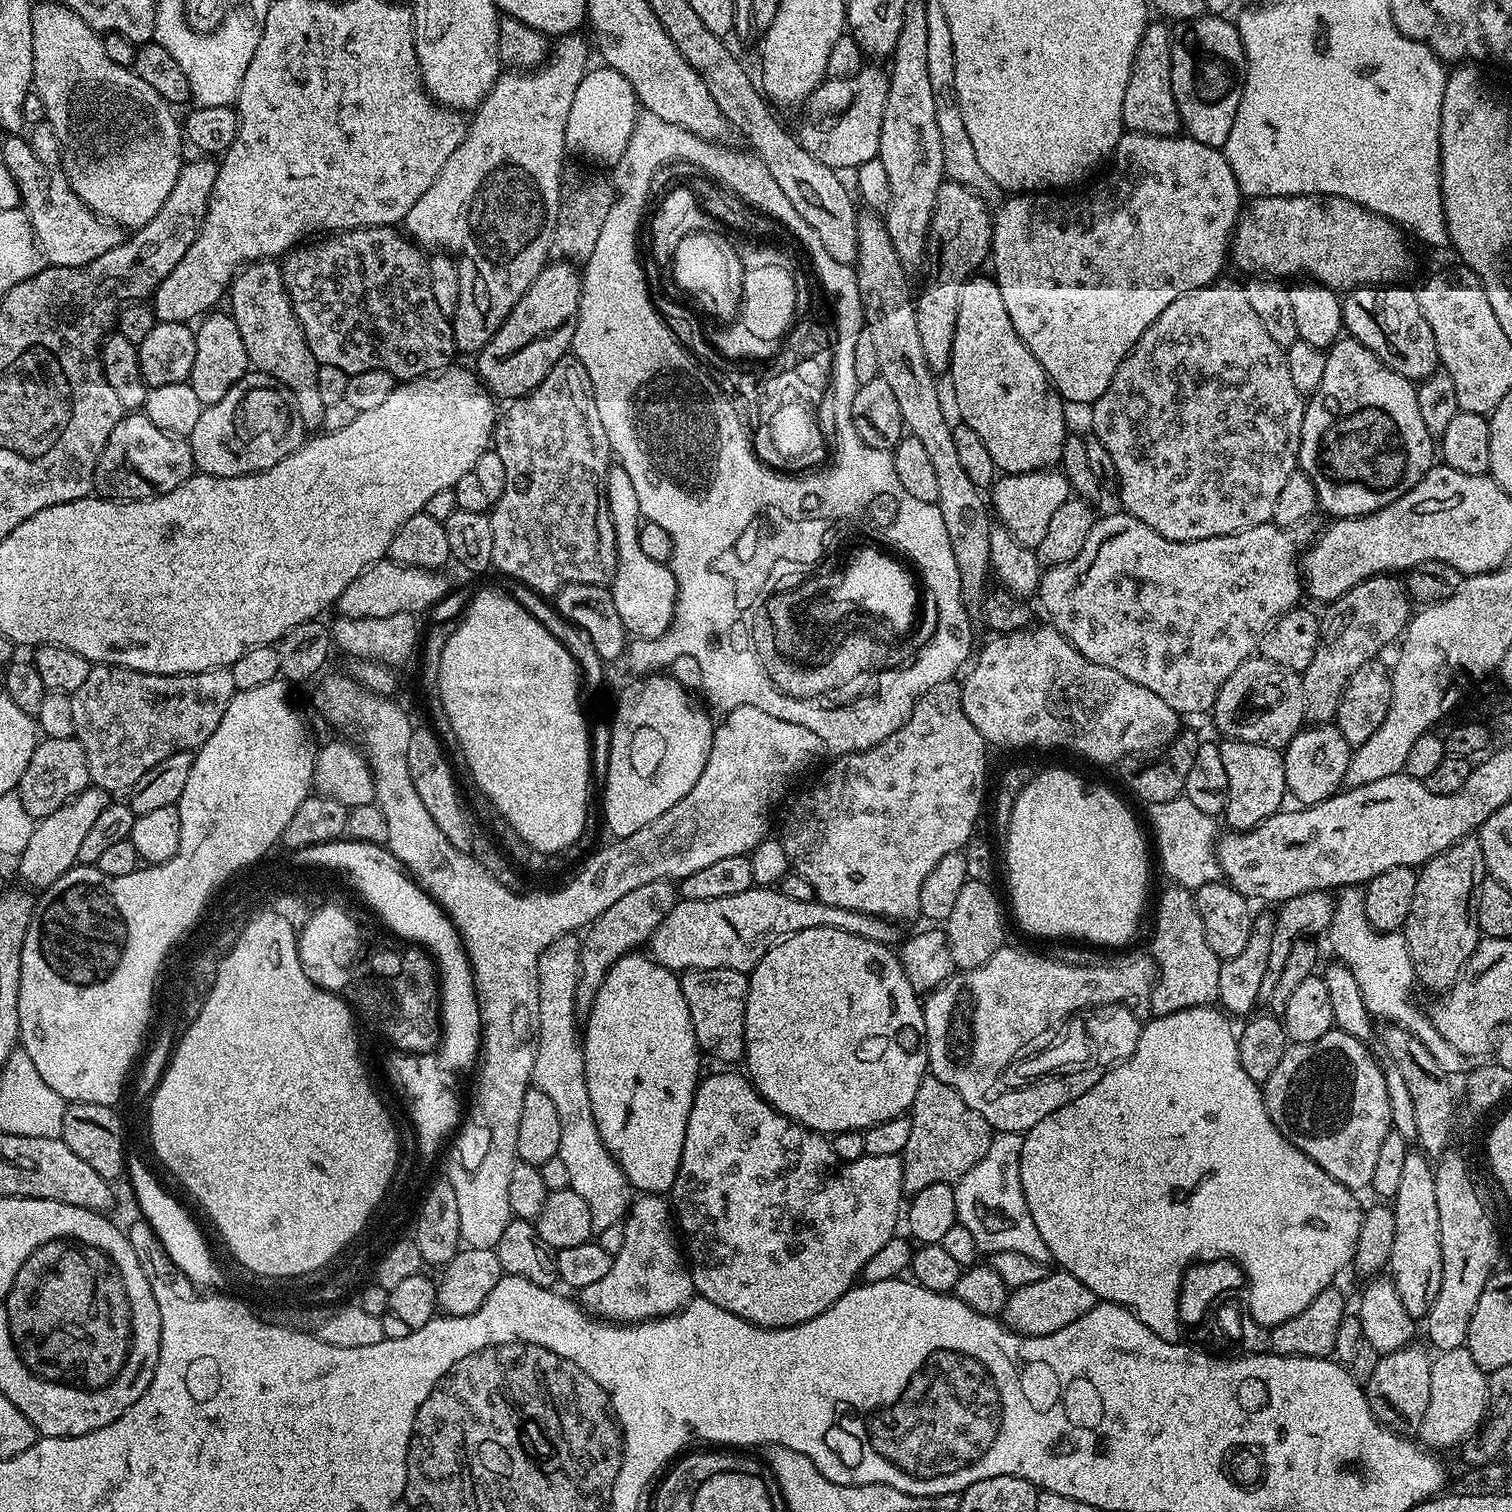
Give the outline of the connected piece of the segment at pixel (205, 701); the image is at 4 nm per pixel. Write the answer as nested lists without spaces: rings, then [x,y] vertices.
[[[118,664],[95,665],[86,682],[82,682],[82,686],[71,693],[75,737],[85,751],[91,783],[109,794],[127,793],[138,782],[138,778],[142,778],[146,770],[156,768],[162,758],[175,752],[201,748],[206,738],[218,730],[218,722],[222,722],[222,714],[226,714],[226,706],[230,706],[236,693],[231,667],[163,676],[121,668]]]

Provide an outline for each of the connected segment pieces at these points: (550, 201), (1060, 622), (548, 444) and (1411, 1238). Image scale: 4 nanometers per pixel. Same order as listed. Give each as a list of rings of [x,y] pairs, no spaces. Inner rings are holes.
[[[580,34],[559,37],[555,41],[554,51],[539,68],[535,70],[508,70],[496,79],[496,84],[488,92],[488,97],[480,103],[479,108],[475,109],[474,115],[471,117],[473,120],[470,120],[468,124],[468,133],[462,138],[458,150],[454,150],[454,154],[450,154],[450,158],[446,158],[446,166],[442,166],[438,178],[434,178],[430,190],[426,190],[426,194],[422,194],[422,198],[418,198],[418,202],[414,202],[414,206],[410,206],[406,218],[402,221],[403,231],[417,245],[423,246],[425,249],[436,248],[432,250],[439,250],[456,261],[458,274],[460,275],[460,293],[458,294],[456,314],[451,317],[450,323],[452,337],[456,340],[457,349],[461,353],[472,352],[471,354],[479,354],[483,350],[486,342],[490,342],[490,338],[494,338],[494,334],[504,325],[506,318],[514,310],[514,306],[528,293],[528,288],[549,263],[552,239],[558,222],[560,176],[566,167],[566,161],[564,161],[564,156],[566,157],[564,146],[566,118],[570,118],[570,106],[574,103],[574,94],[582,82],[586,69],[589,67],[588,44],[582,37],[583,35]]]
[[[1117,510],[1113,516],[1104,516],[1095,521],[1086,538],[1086,546],[1078,550],[1078,554],[1070,562],[1051,565],[1041,575],[1038,601],[1049,616],[1051,627],[1057,628],[1083,656],[1090,658],[1090,662],[1098,662],[1102,666],[1110,666],[1110,670],[1118,670],[1130,678],[1130,682],[1138,682],[1138,686],[1146,686],[1146,690],[1154,690],[1166,706],[1173,708],[1177,714],[1184,712],[1211,713],[1214,702],[1218,698],[1218,690],[1242,662],[1246,662],[1260,647],[1260,639],[1284,612],[1297,607],[1302,596],[1302,547],[1300,548],[1299,531],[1291,528],[1280,528],[1277,524],[1259,524],[1234,534],[1226,534],[1218,538],[1202,538],[1194,542],[1174,542],[1170,538],[1162,538],[1146,522],[1128,515],[1123,510]]]
[[[574,354],[559,358],[553,368],[542,381],[535,381],[536,388],[525,396],[515,397],[508,409],[503,409],[497,419],[492,434],[492,444],[498,458],[502,458],[506,466],[506,490],[502,490],[502,498],[491,505],[490,515],[494,530],[494,558],[492,568],[502,575],[509,576],[509,581],[524,584],[527,588],[541,594],[555,594],[567,584],[602,584],[607,585],[612,580],[616,568],[616,546],[614,526],[611,525],[610,510],[605,496],[605,480],[608,469],[614,464],[610,438],[606,438],[606,429],[602,427],[602,418],[598,414],[598,402],[594,398],[594,386],[590,382],[590,374],[586,374],[586,366]]]
[[[1410,1150],[1406,1154],[1398,1194],[1391,1208],[1395,1233],[1387,1265],[1390,1278],[1398,1290],[1398,1298],[1402,1298],[1402,1306],[1414,1318],[1424,1318],[1442,1286],[1442,1234],[1438,1226],[1438,1197],[1434,1194],[1434,1168],[1423,1151]]]

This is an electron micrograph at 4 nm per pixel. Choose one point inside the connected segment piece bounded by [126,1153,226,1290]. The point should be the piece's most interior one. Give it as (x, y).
(167, 1217)

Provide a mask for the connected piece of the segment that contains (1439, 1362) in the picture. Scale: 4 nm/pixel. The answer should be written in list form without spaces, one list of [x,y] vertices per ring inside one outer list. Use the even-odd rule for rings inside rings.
[[[1467,1347],[1455,1348],[1439,1353],[1432,1361],[1430,1370],[1430,1403],[1426,1405],[1426,1414],[1422,1418],[1418,1436],[1429,1449],[1452,1448],[1463,1445],[1469,1436],[1475,1433],[1484,1421],[1484,1415],[1488,1409],[1488,1373],[1474,1362],[1474,1358],[1468,1353]]]

